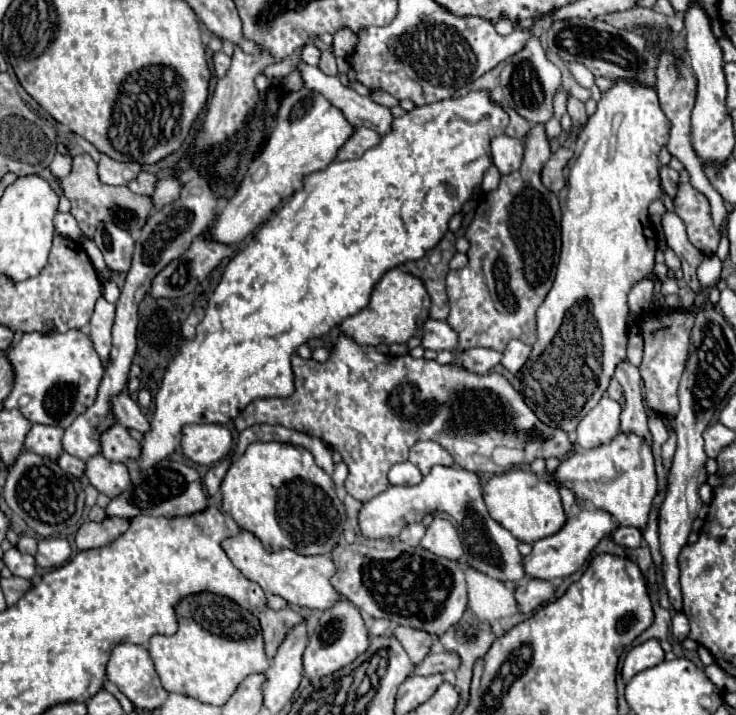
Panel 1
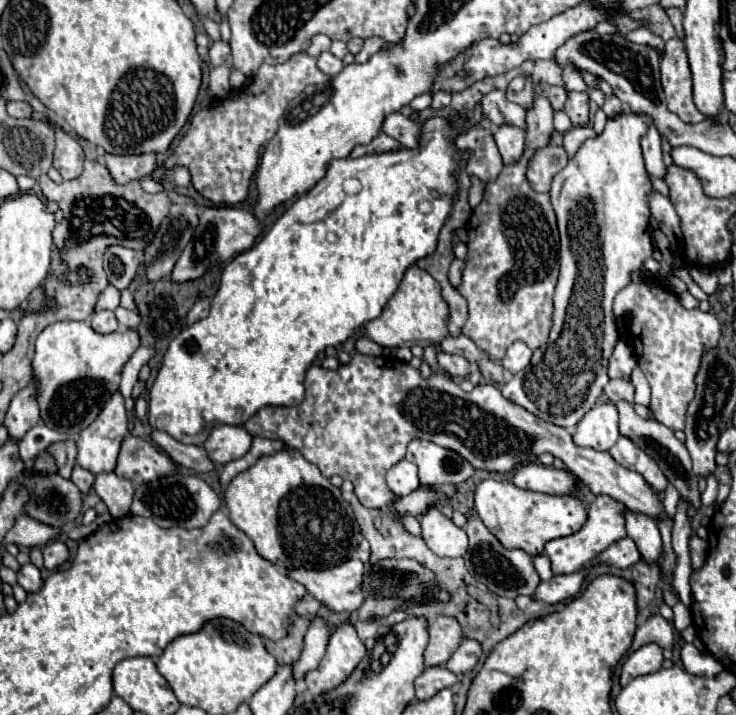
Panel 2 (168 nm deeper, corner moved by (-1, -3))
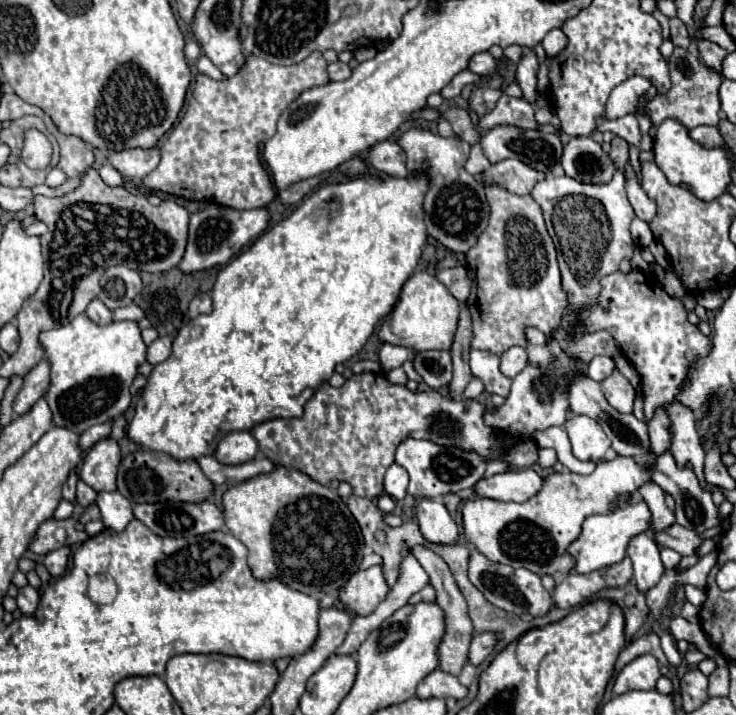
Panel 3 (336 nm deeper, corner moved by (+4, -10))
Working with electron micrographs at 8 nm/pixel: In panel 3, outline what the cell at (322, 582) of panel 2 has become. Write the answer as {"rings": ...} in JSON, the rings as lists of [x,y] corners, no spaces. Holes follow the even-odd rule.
{"rings":[[[372,566],[368,570],[358,570],[350,576],[350,580],[340,588],[338,600],[344,610],[352,614],[370,614],[388,592],[388,584],[382,576],[380,566]]]}

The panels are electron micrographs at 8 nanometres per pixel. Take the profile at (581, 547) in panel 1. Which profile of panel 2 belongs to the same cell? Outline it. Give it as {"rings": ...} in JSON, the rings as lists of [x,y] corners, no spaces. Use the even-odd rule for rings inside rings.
{"rings":[[[599,495],[591,505],[589,505],[589,517],[587,523],[581,527],[581,531],[569,535],[569,537],[561,537],[561,539],[553,539],[545,545],[545,553],[551,559],[551,567],[555,575],[561,573],[573,573],[579,571],[587,561],[591,561],[593,557],[597,557],[601,551],[605,551],[611,543],[619,541],[625,537],[625,513],[629,509],[625,505],[621,505],[619,501]]]}

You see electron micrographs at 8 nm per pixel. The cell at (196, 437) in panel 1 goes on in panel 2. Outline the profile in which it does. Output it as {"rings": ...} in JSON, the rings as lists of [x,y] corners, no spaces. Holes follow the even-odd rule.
{"rings":[[[217,425],[213,427],[209,439],[205,441],[205,449],[213,463],[225,465],[233,459],[241,459],[253,443],[253,435],[245,433],[239,425]]]}

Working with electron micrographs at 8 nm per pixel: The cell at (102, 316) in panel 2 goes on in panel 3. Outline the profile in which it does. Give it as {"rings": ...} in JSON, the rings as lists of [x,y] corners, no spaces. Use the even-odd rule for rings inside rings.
{"rings":[[[92,300],[92,304],[86,308],[86,316],[100,326],[106,326],[112,322],[112,312],[100,300]]]}

